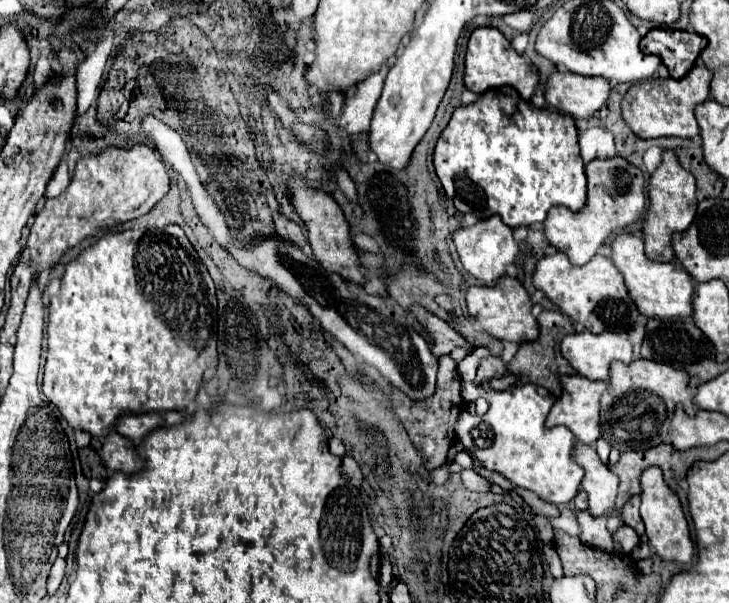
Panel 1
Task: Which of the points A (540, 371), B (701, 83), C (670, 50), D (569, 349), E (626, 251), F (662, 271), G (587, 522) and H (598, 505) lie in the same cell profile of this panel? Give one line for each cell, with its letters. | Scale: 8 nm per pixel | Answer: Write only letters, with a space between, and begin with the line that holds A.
A
B
C
D
E F
G
H

